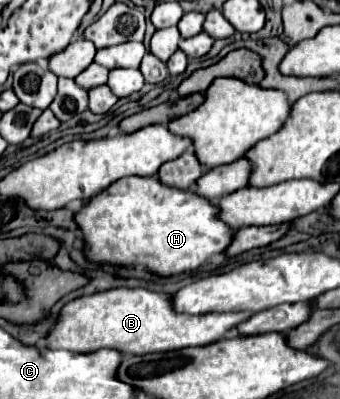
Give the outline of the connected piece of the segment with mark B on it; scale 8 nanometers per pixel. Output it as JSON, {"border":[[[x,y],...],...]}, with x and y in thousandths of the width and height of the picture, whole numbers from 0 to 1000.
{"border":[[[344,719],[279,739],[232,744],[197,759],[179,779],[179,799],[138,845],[144,875],[203,875],[262,885],[274,875],[350,875],[362,890],[426,890],[462,880],[509,880],[579,865],[615,865],[656,850],[674,830],[697,825],[709,805],[744,794],[738,779],[697,784],[597,784],[556,789],[526,784],[509,769],[503,734],[462,734],[421,719]]]}

